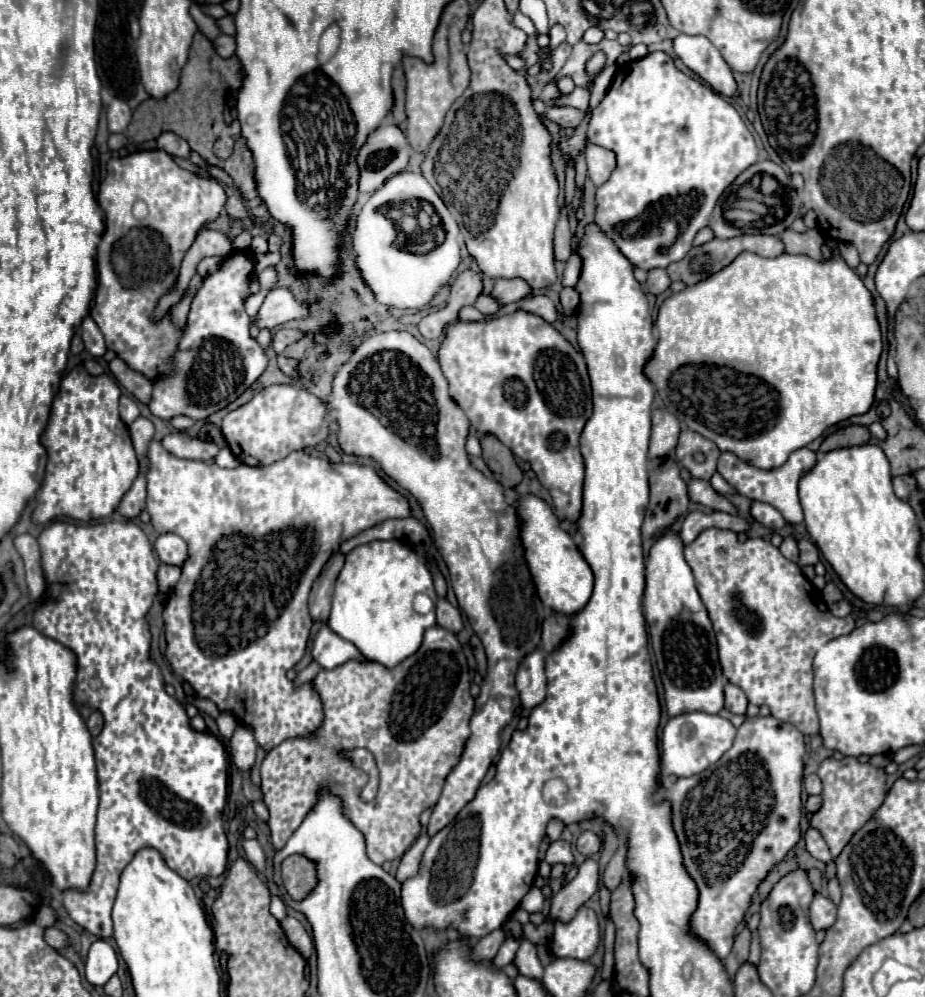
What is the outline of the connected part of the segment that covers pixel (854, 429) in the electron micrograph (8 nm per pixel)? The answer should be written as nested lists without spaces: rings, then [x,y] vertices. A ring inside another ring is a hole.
[[[851,425],[851,427],[845,427],[845,429],[839,429],[835,433],[831,433],[829,437],[825,437],[825,441],[821,443],[821,453],[829,453],[833,449],[843,449],[843,447],[853,447],[853,445],[863,445],[863,443],[869,443],[871,435],[869,435],[869,429],[867,427],[857,427],[857,425]]]

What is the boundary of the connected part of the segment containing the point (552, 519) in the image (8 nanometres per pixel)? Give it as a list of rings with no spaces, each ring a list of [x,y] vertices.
[[[531,495],[523,497],[521,505],[517,507],[517,513],[523,521],[521,539],[525,547],[525,559],[533,573],[539,599],[543,601],[545,607],[557,613],[563,615],[579,613],[593,593],[593,571],[589,569],[589,563],[581,555],[579,545],[571,539],[567,531],[559,529],[557,517],[543,499]]]

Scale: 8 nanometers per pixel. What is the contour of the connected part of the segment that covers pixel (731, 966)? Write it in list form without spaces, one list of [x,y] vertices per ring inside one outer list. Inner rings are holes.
[[[745,927],[737,937],[735,937],[735,945],[733,951],[729,953],[729,957],[723,961],[723,967],[729,975],[729,979],[733,981],[737,975],[737,969],[747,961],[749,957],[749,941],[751,941],[751,931]]]

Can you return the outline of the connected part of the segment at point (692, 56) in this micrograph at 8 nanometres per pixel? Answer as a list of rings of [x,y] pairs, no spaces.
[[[679,35],[673,39],[673,51],[715,93],[719,93],[723,97],[737,97],[739,95],[731,67],[725,63],[719,49],[707,37]]]

